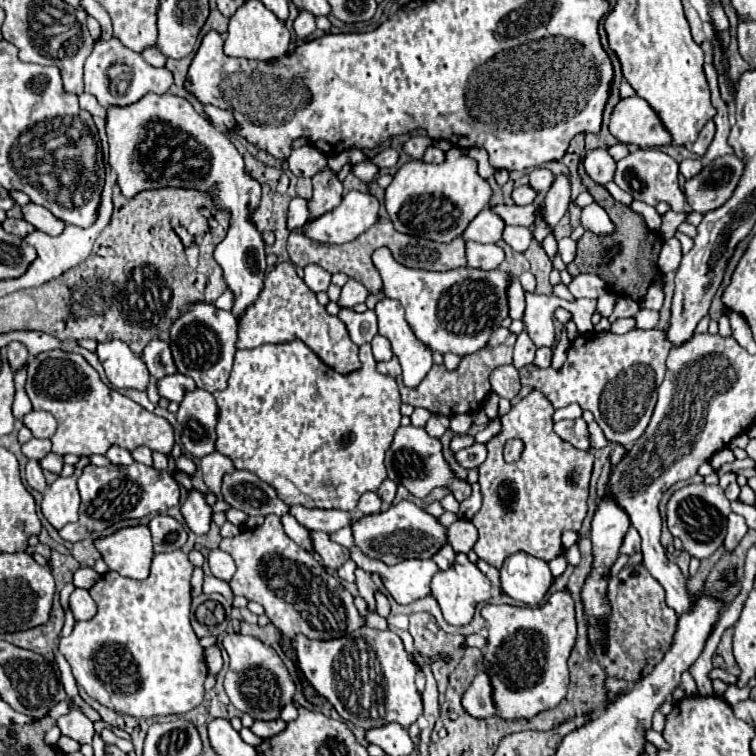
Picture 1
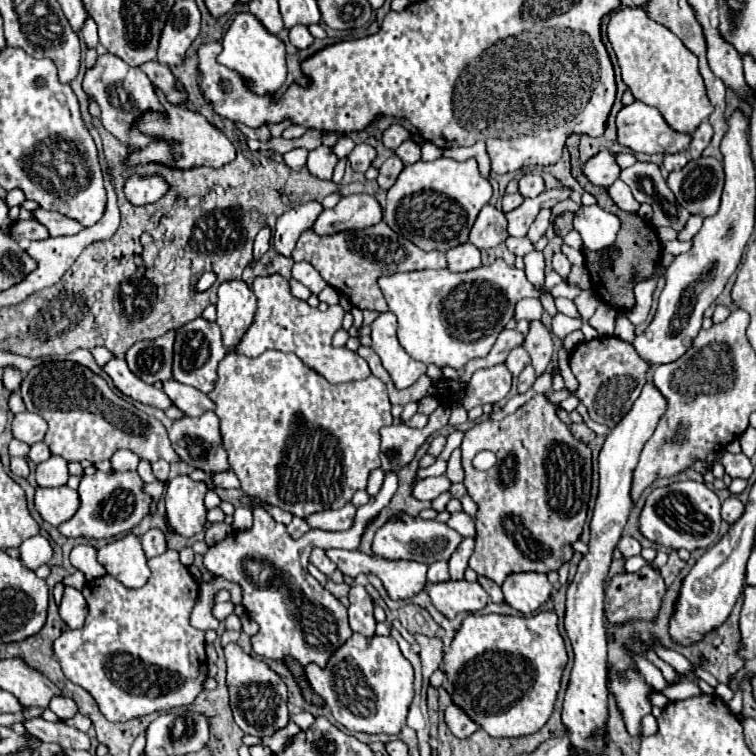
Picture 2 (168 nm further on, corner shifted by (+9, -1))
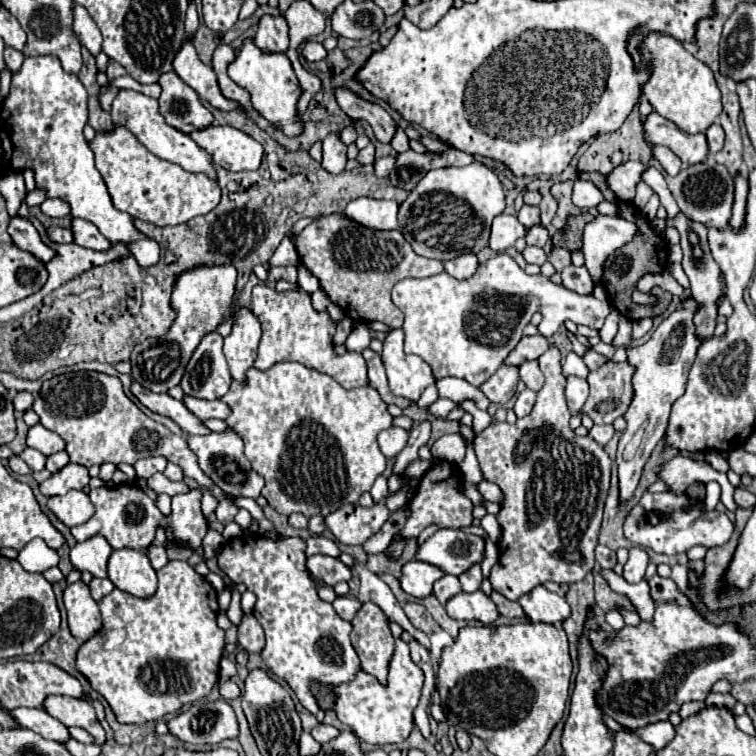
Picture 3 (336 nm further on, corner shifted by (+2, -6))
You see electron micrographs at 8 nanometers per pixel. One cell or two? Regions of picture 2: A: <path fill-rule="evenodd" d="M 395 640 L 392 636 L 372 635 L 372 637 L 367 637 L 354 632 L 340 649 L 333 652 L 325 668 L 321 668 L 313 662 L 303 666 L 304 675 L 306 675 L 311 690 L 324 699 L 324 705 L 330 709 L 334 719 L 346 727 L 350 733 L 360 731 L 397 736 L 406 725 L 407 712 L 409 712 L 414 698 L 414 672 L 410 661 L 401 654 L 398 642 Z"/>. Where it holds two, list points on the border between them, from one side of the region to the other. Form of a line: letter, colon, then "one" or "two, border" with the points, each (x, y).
A: one

